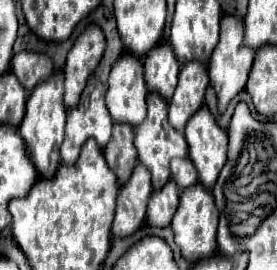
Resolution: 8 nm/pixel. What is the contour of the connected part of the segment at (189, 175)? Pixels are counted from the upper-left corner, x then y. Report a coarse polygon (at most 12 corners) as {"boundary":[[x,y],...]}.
{"boundary":[[189,156],[171,160],[171,178],[181,190],[197,182]]}

